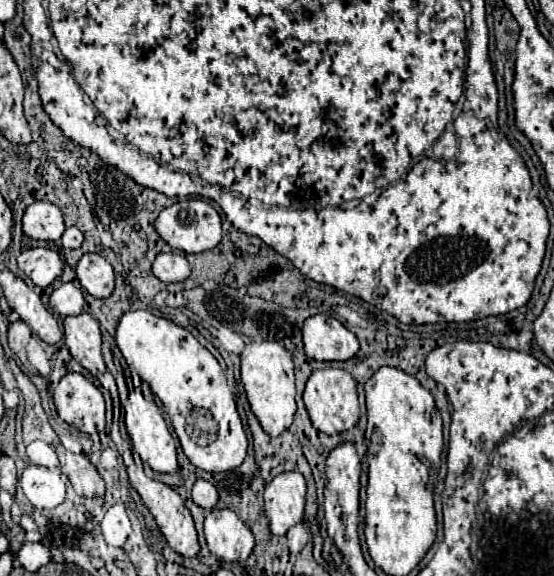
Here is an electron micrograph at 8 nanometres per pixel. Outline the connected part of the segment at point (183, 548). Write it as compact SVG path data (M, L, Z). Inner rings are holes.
M120 439L120 443L118 443L116 447L118 447L118 453L120 453L122 459L124 459L124 465L126 465L126 471L128 471L128 477L130 477L130 485L138 491L138 495L140 495L142 501L144 501L144 505L146 505L148 511L154 515L154 519L156 519L160 531L164 533L168 545L170 545L176 553L180 553L182 557L196 557L198 551L200 551L200 543L198 543L198 537L196 537L196 529L194 529L192 515L190 515L190 511L186 509L182 497L180 497L174 489L170 489L168 485L164 485L164 483L160 483L160 481L148 477L148 475L144 473L144 469L142 469L140 465L136 465L136 461L134 461L134 457L132 457L132 447L130 447L130 443L126 443L126 441Z

